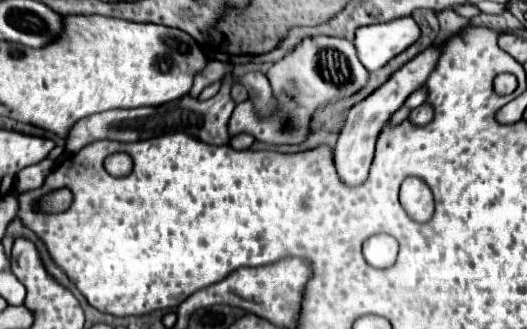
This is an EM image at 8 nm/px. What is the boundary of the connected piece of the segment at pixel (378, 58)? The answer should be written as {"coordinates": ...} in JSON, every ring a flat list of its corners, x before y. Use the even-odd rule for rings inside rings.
{"coordinates":[[411,17,393,19,387,23,365,25,355,31,355,49,367,71,377,71,395,55,413,45,419,37,417,23]]}

